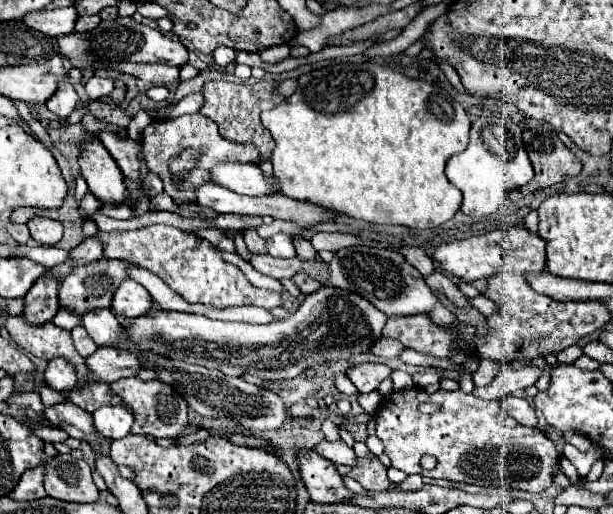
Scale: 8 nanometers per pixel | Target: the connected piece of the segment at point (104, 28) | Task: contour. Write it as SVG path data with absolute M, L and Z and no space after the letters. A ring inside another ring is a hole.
M116 18L104 20L98 28L90 32L72 32L58 36L60 54L64 54L74 68L78 70L94 70L94 66L120 66L124 62L172 62L174 66L182 66L188 62L188 50L184 44L166 38L162 32L148 28L144 24L136 24L132 18Z

